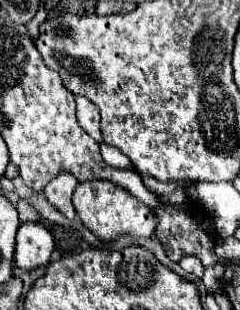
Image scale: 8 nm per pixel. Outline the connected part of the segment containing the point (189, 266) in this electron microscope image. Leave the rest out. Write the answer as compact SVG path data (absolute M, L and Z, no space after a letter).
M182 258L178 264L180 264L186 272L190 272L190 274L194 274L194 276L198 276L198 278L204 276L204 266L202 266L202 262L200 262L198 258Z

